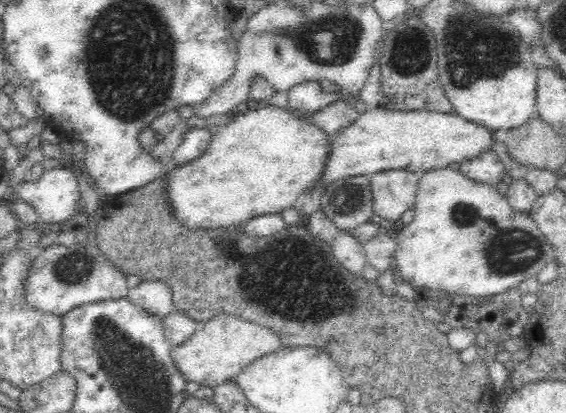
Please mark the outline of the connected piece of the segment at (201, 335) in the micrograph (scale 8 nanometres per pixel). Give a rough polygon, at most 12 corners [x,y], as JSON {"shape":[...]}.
{"shape":[[224,313],[169,353],[184,380],[217,388],[281,346]]}

